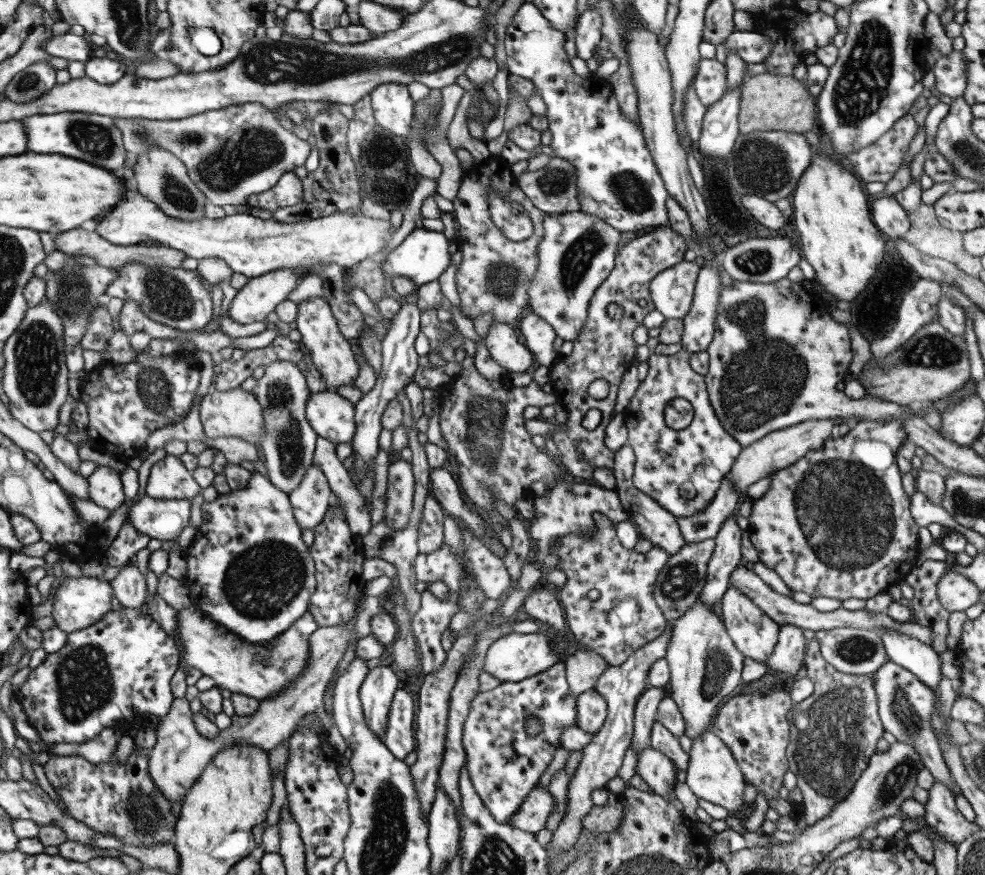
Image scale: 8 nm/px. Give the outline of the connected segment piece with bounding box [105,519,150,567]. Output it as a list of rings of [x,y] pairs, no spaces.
[[[125,519],[117,536],[106,549],[107,567],[121,567],[129,558],[134,557],[141,548],[147,546],[149,537],[139,534]]]

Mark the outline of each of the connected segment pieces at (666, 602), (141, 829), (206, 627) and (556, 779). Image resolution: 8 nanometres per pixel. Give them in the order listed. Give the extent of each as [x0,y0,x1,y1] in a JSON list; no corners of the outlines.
[[653,538,715,623],[42,749,176,847],[170,606,318,702],[544,749,581,832]]

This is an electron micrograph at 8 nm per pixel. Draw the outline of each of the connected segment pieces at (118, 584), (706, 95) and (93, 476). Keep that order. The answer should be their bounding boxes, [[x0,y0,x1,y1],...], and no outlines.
[[109,567,146,608],[692,59,726,108],[86,465,124,510]]

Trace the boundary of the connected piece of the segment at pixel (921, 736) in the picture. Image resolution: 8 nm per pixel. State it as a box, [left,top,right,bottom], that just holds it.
[874,660,955,797]

